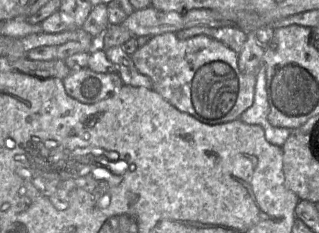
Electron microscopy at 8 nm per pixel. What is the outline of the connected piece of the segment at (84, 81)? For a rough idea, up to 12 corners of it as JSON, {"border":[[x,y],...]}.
{"border":[[88,67],[63,83],[85,104],[109,98],[123,85],[118,72]]}

